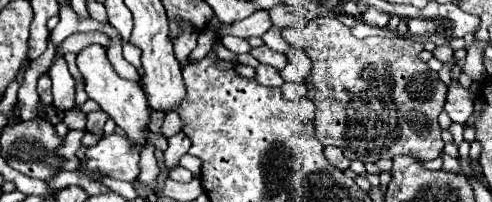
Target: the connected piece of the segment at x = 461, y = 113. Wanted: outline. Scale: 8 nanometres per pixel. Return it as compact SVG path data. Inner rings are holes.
M452 80L448 86L448 116L452 118L452 122L460 122L466 124L470 114L472 114L472 106L474 106L476 96L470 94L470 90L466 90L458 80Z

